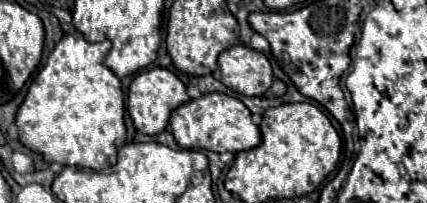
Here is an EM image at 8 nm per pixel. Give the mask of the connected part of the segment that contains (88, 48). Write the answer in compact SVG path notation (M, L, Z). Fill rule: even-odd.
M78 31L76 35L64 35L54 51L50 53L46 65L32 79L28 93L18 107L16 125L20 131L20 143L34 153L40 153L46 163L60 165L78 165L84 169L110 169L116 163L118 149L126 143L126 125L124 125L124 93L120 79L102 65L102 59L110 51L110 41L90 43Z

